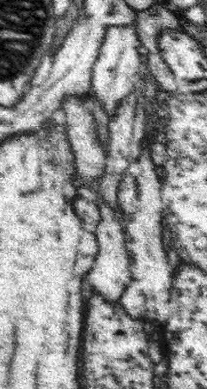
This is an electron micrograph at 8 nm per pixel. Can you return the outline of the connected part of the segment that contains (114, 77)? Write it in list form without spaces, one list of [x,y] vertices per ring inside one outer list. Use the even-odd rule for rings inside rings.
[[[135,24],[106,27],[102,47],[97,60],[94,62],[94,67],[92,67],[89,91],[93,92],[89,95],[104,107],[104,111],[109,118],[116,113],[116,107],[120,105],[120,101],[137,94],[137,90],[134,88],[137,82],[135,75],[138,73],[141,64],[138,46],[140,46],[140,40],[138,34],[136,34]]]

